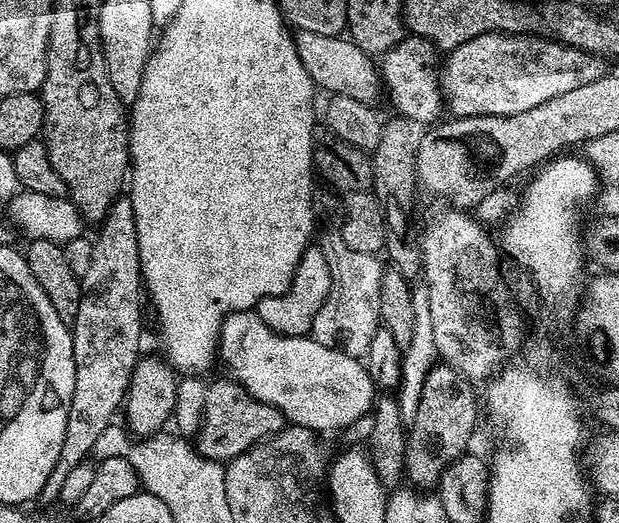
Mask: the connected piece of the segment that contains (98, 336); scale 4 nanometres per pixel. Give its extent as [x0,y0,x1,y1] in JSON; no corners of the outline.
[37,197,144,507]

